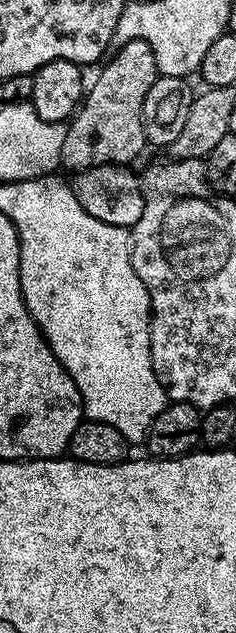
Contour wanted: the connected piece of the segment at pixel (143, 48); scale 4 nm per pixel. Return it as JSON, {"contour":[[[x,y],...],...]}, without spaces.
{"contour":[[[132,40],[112,53],[113,60],[104,61],[105,69],[97,76],[97,81],[88,85],[83,97],[83,103],[77,109],[75,115],[68,121],[65,129],[65,141],[61,151],[61,164],[72,170],[84,170],[98,168],[104,164],[132,165],[133,159],[147,148],[145,135],[143,134],[143,98],[147,98],[147,90],[158,78],[157,63],[155,62],[155,50],[142,40]]]}

